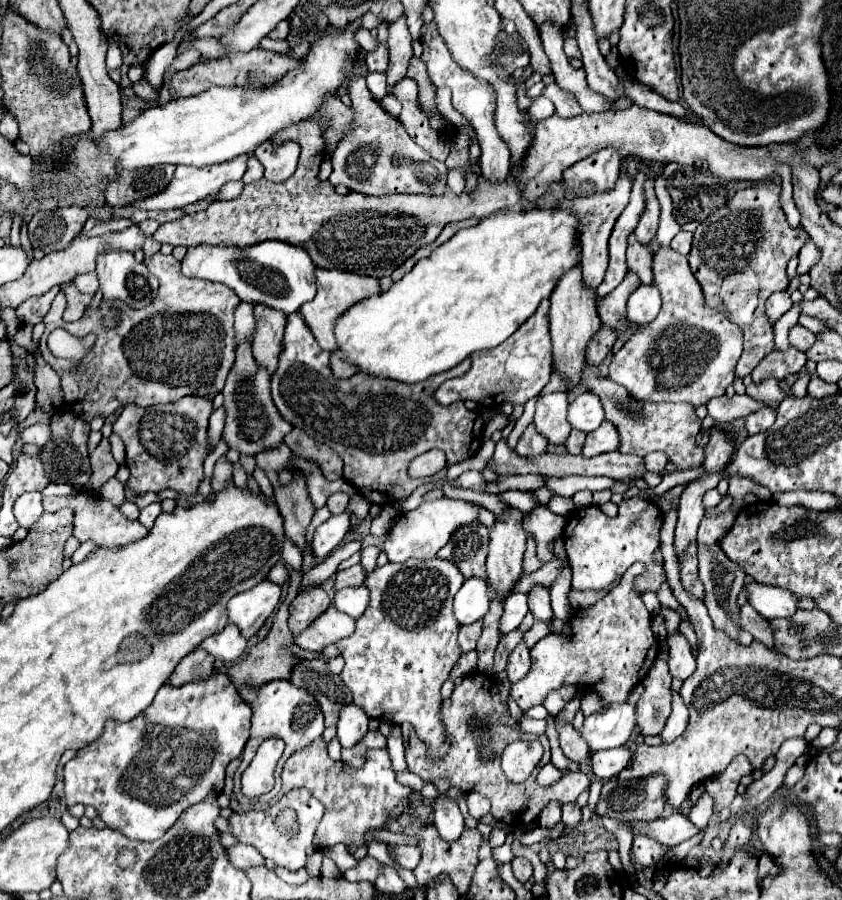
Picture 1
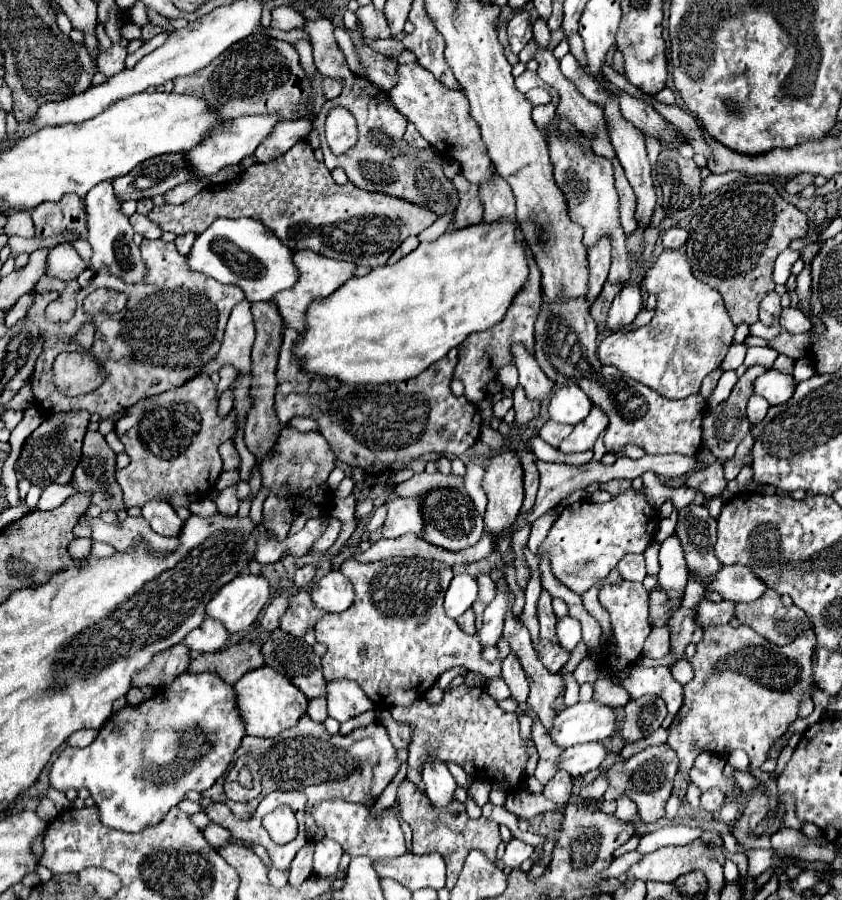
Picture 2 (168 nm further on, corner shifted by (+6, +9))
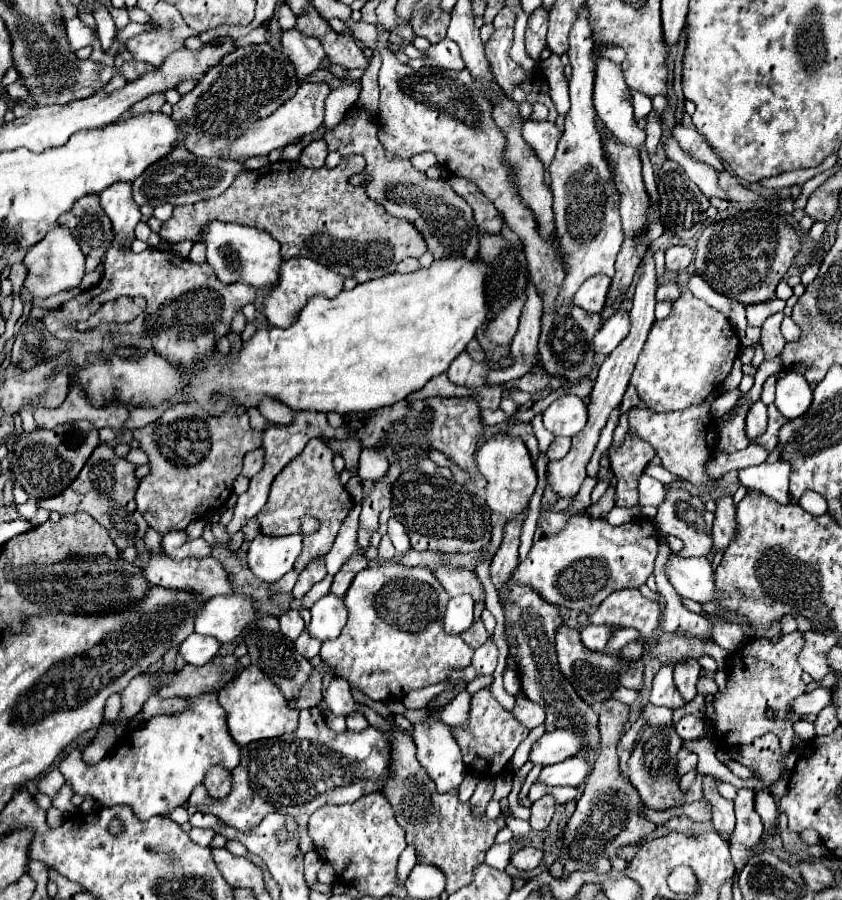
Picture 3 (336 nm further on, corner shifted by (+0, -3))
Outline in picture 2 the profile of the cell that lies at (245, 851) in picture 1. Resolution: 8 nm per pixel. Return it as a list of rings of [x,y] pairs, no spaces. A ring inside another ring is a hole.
[[[210,823],[206,829],[204,829],[204,835],[206,835],[206,841],[214,847],[214,849],[220,849],[220,847],[226,847],[232,843],[232,835],[230,831],[226,831],[224,827],[216,825],[216,823]]]

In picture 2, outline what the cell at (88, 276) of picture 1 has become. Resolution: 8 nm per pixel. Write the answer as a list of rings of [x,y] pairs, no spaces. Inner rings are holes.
[[[60,243],[50,249],[48,275],[64,281],[74,281],[84,269],[88,269],[86,261],[68,243]]]

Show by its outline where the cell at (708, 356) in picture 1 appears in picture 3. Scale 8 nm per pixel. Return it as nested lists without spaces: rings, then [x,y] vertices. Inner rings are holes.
[[[680,273],[678,275],[678,287],[682,291],[682,297],[678,301],[674,301],[674,311],[668,319],[664,321],[654,321],[646,345],[638,357],[634,375],[630,379],[630,385],[634,385],[638,389],[640,399],[654,411],[676,411],[676,409],[686,409],[692,405],[702,403],[732,371],[734,359],[738,357],[740,351],[740,339],[734,331],[734,327],[730,325],[728,317],[716,309],[712,309],[706,301],[696,299],[688,285],[690,275]]]

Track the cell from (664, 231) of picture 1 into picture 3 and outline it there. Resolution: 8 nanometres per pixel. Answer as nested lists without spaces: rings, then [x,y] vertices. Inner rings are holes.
[[[650,111],[648,115],[646,115],[646,147],[648,147],[648,153],[652,153],[652,151],[656,151],[656,145],[658,145],[658,141],[660,141],[660,137],[662,137],[662,131],[660,131],[660,113],[658,111]]]

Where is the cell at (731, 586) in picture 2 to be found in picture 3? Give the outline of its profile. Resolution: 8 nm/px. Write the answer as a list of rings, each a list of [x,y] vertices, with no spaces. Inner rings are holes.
[[[670,553],[664,573],[682,597],[696,603],[712,603],[718,599],[714,571],[708,557],[680,557]]]

